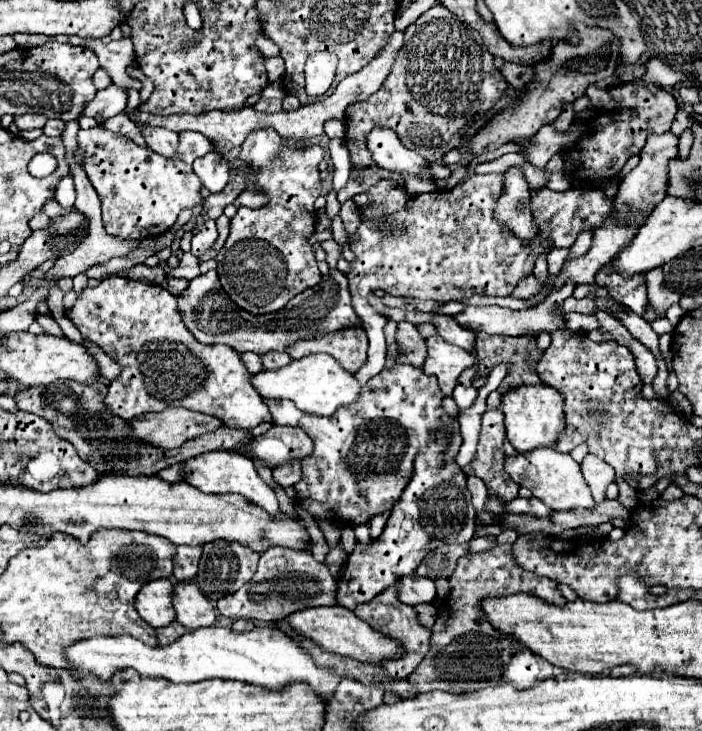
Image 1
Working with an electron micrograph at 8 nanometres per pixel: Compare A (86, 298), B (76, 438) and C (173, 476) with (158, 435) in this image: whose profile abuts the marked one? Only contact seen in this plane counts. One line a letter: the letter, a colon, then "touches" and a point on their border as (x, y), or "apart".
A: touches (182, 407)
B: touches (165, 447)
C: apart

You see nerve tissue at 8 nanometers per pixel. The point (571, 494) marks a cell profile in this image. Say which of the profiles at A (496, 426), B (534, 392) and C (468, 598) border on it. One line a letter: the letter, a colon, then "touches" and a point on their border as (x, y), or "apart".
A: touches (510, 474)
B: touches (536, 447)
C: apart

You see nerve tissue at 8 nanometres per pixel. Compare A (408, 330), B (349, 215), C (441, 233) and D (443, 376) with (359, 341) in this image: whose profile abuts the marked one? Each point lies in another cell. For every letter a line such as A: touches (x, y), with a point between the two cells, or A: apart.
A: apart
B: apart
C: touches (367, 348)
D: apart

